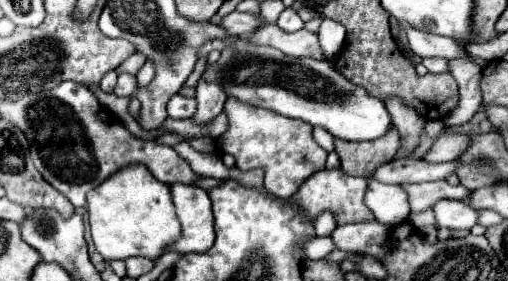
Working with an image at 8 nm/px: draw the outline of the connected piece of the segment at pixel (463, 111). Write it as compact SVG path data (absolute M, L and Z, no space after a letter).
M462 57L462 59L450 59L448 69L460 87L460 103L454 111L448 113L444 125L456 127L468 123L482 105L482 93L480 93L482 68L472 63L468 57Z

